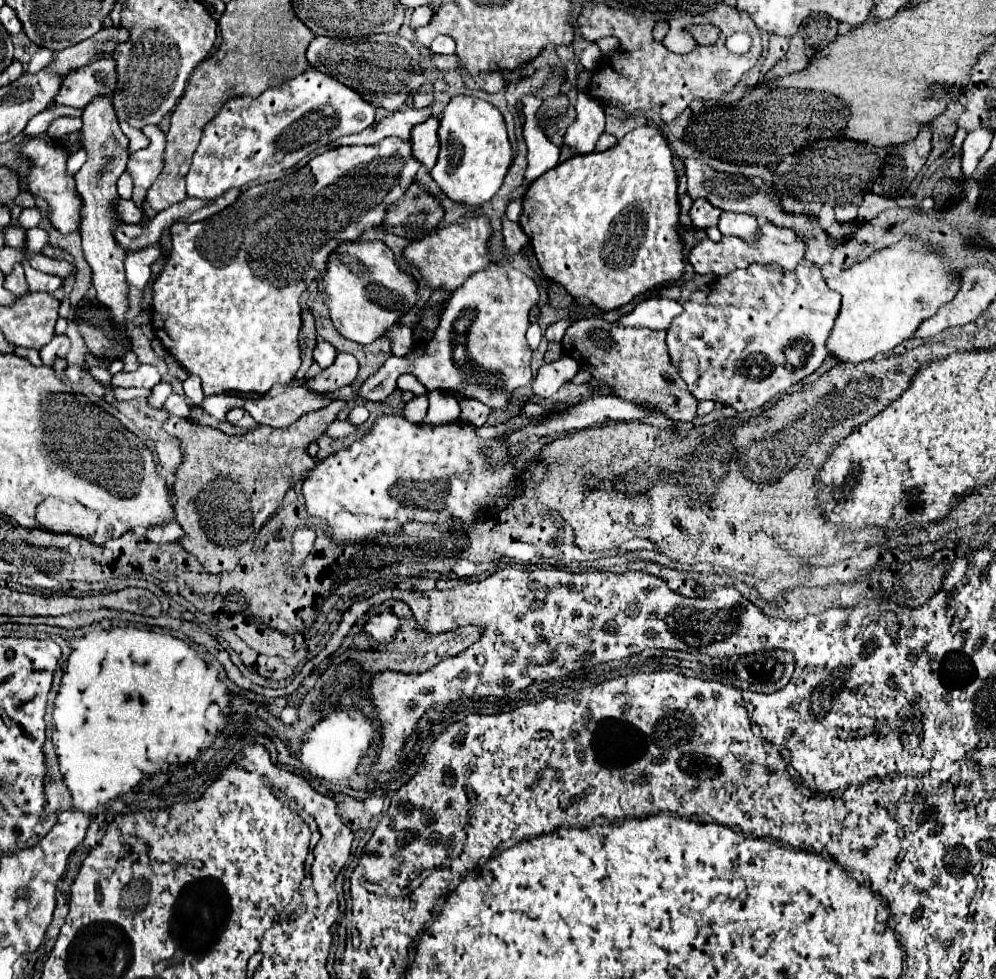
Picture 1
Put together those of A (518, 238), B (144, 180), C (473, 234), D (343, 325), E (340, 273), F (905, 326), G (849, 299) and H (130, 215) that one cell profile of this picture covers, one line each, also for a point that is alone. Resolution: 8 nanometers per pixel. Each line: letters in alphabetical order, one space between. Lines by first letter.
A
B
C
D E
F G
H

